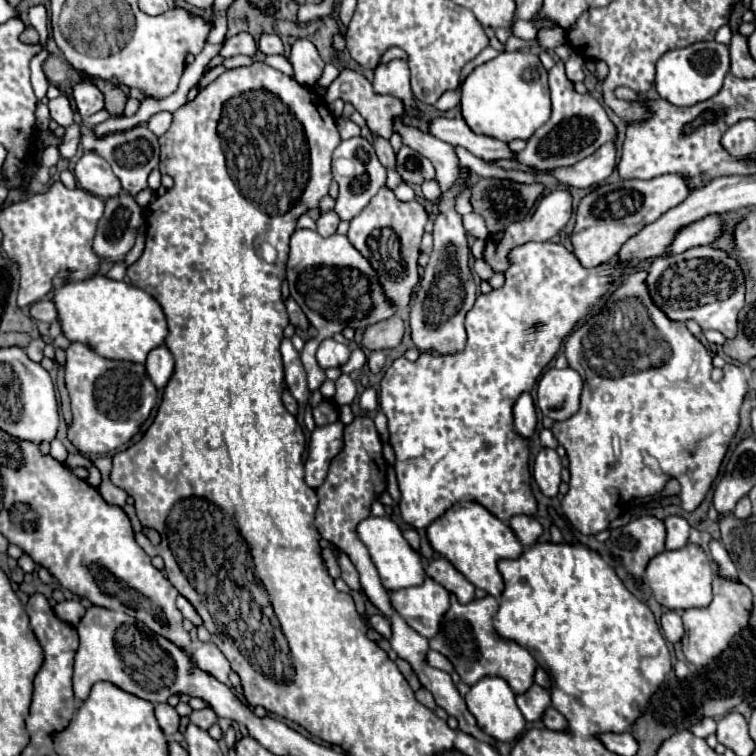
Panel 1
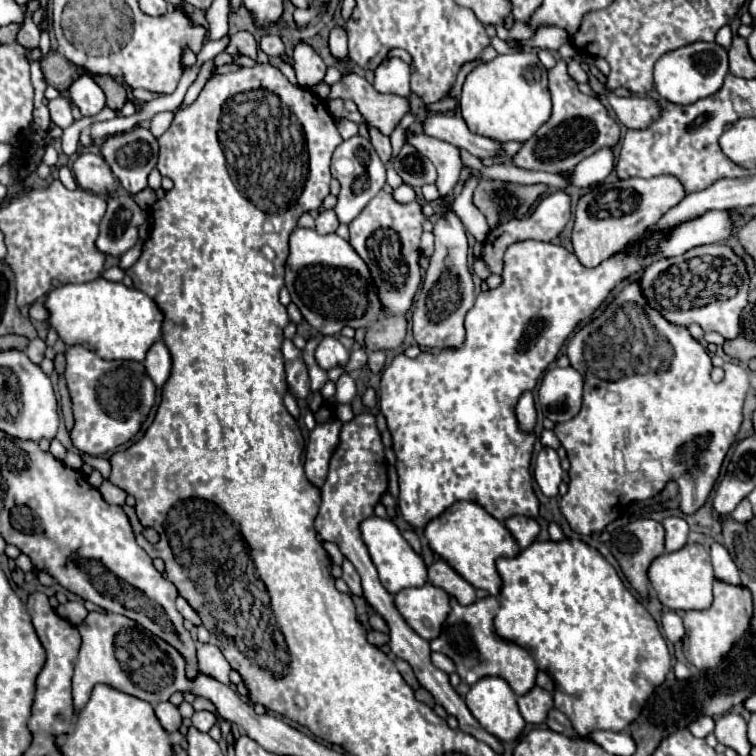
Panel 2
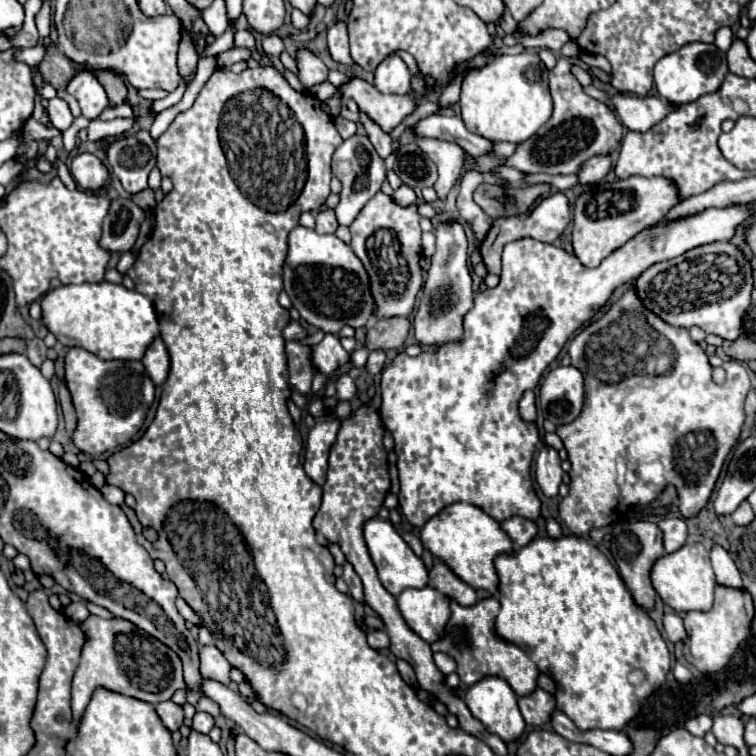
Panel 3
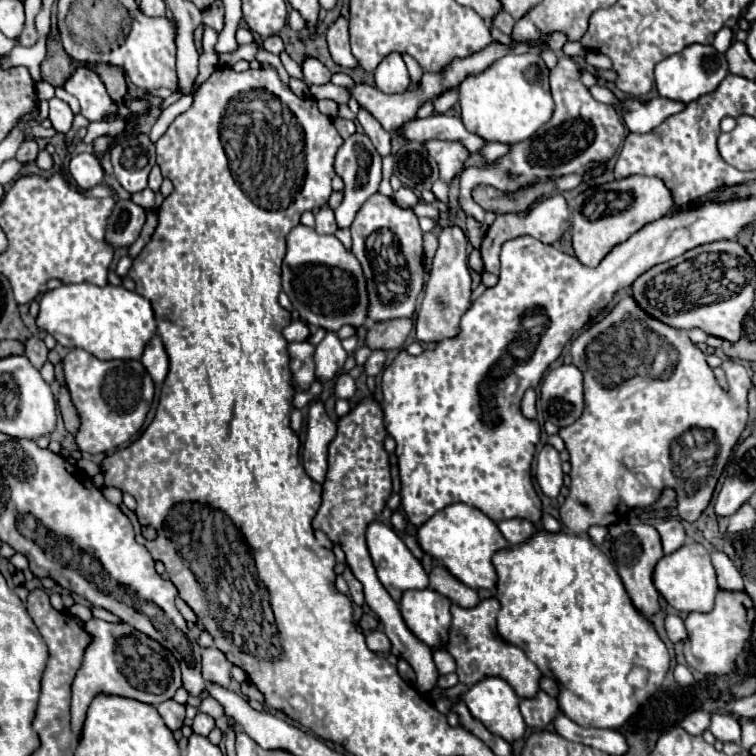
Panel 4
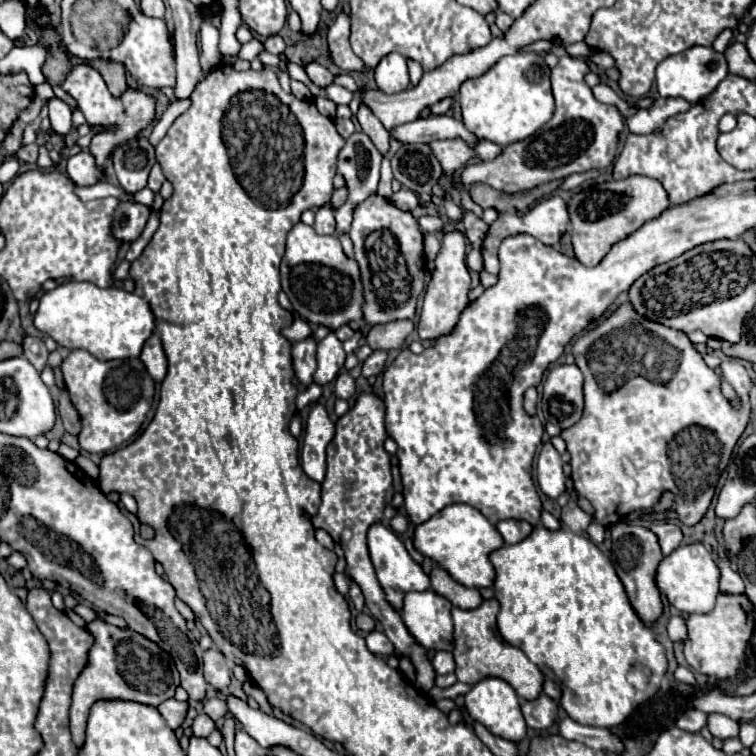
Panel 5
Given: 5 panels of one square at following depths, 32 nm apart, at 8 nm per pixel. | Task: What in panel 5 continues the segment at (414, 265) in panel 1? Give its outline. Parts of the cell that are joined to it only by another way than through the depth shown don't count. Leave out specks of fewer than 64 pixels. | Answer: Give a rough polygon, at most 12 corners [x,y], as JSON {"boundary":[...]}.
{"boundary":[[372,194],[350,238],[364,322],[412,320],[426,278],[412,214]]}

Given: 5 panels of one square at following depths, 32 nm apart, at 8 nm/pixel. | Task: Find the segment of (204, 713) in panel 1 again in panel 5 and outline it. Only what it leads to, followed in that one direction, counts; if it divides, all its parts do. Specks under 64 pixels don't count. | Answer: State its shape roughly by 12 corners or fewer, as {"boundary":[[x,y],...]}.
{"boundary":[[198,714],[192,724],[194,736],[208,738],[214,720],[206,714]]}

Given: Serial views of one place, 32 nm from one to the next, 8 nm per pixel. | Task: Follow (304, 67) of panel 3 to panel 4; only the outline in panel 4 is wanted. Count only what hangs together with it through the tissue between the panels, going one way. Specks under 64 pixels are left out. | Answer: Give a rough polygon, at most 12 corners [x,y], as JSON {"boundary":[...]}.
{"boundary":[[306,58],[306,84],[328,84],[330,70],[316,58]]}

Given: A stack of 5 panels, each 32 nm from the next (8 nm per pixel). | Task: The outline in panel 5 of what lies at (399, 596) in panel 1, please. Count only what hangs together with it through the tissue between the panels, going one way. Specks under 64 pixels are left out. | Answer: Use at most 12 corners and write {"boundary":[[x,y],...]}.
{"boundary":[[408,592],[402,620],[416,644],[452,652],[452,604]]}

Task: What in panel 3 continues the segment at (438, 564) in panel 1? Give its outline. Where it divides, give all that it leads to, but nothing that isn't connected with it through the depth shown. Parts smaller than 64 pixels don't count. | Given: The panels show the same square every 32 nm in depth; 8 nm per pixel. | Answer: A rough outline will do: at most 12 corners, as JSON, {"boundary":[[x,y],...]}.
{"boundary":[[446,564],[430,570],[430,586],[462,606],[476,604],[476,590]]}

